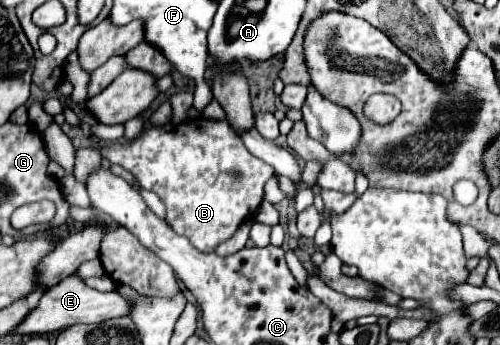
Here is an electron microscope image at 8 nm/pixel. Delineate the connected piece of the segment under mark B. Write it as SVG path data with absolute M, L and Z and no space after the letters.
M204 116L184 120L172 130L150 126L142 130L132 142L124 144L114 142L102 146L96 136L90 136L90 148L100 150L102 158L106 158L110 164L122 166L140 182L144 190L154 192L166 204L168 226L174 232L190 238L190 242L194 242L194 246L202 252L214 252L218 244L232 238L232 234L242 222L254 218L254 212L262 204L264 184L274 174L274 168L270 168L270 164L258 160L246 150L246 146L234 134L226 120L210 120Z

